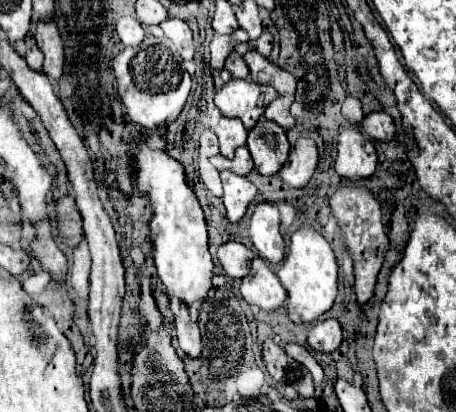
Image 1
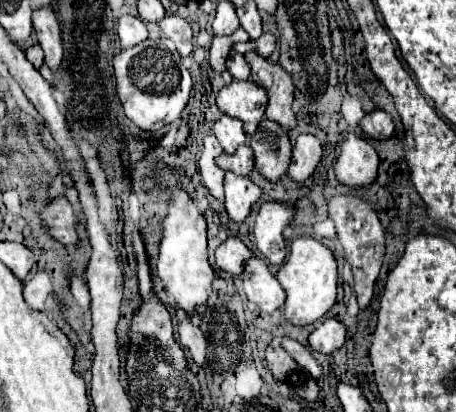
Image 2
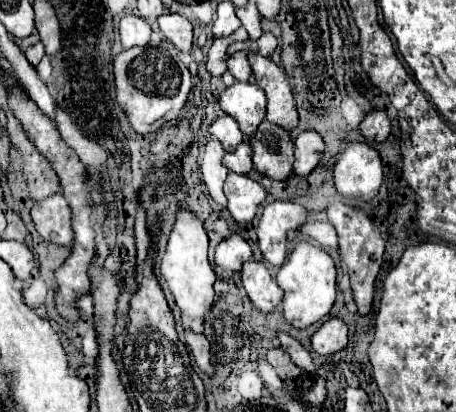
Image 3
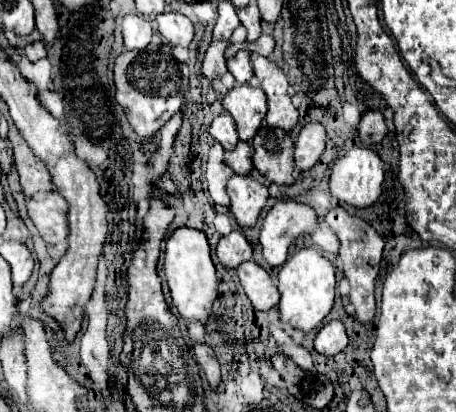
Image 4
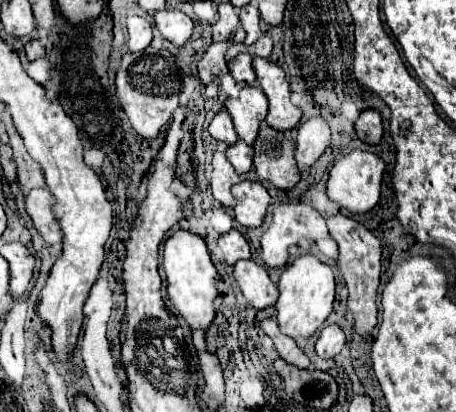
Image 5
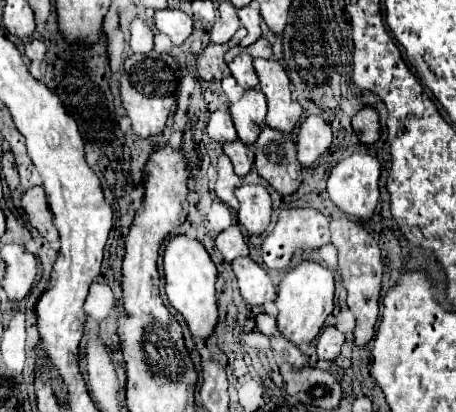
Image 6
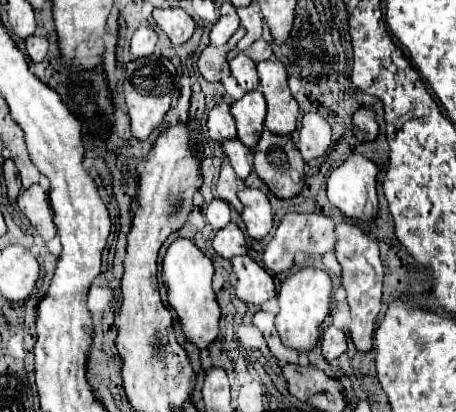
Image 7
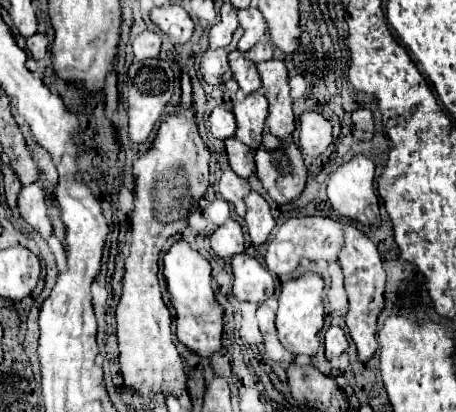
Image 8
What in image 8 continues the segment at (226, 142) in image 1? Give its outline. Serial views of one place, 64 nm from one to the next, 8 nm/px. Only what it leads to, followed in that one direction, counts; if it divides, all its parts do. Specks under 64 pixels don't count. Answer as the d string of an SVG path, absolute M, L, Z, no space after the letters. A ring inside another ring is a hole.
M216 106L210 114L210 132L220 138L220 140L226 140L226 138L232 138L234 132L236 132L236 118L232 114L230 108L222 108L222 106Z

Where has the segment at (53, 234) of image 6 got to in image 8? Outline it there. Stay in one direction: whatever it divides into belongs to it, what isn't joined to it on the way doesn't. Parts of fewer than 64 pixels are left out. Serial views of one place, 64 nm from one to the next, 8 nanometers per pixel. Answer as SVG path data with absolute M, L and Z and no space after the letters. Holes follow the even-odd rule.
M38 184L24 186L18 194L18 208L20 216L44 238L52 236L52 222L48 216L48 208L44 204L44 192Z

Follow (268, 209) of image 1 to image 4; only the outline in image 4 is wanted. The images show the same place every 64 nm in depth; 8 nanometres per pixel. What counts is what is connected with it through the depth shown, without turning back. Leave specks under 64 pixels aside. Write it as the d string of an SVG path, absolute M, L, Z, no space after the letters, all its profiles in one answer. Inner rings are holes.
M294 200L276 202L268 210L260 230L264 260L270 266L282 266L288 258L290 244L300 236L312 234L318 224L320 218L310 206L298 204Z

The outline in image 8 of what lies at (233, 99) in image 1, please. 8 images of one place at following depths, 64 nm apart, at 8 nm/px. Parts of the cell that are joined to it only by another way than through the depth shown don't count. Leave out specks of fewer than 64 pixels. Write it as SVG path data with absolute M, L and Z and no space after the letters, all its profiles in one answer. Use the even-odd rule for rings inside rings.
M262 92L248 94L244 102L234 104L234 116L238 120L236 138L256 150L262 140L264 122L268 118L268 100L262 96Z

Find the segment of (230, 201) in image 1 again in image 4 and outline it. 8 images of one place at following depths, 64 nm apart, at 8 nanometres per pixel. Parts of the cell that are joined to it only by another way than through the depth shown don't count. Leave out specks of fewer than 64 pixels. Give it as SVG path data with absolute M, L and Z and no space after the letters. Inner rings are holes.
M232 176L232 178L228 180L226 190L228 190L228 196L230 196L230 200L232 200L230 210L232 210L234 218L236 218L236 222L238 222L240 226L254 226L256 220L258 220L258 216L260 216L260 212L264 210L266 202L268 202L268 190L266 190L266 186L262 186L260 182L256 182L256 180L250 178L250 176Z

